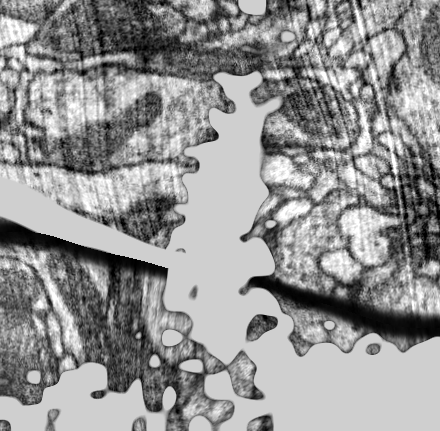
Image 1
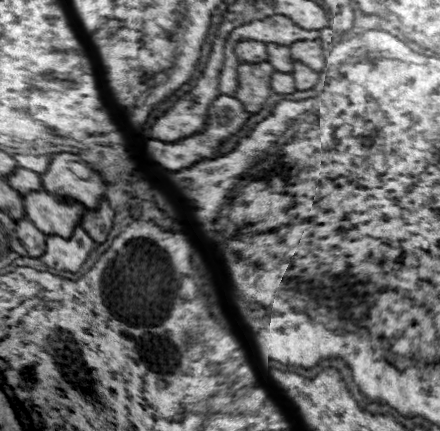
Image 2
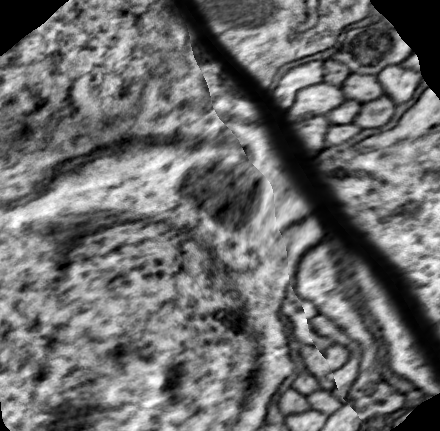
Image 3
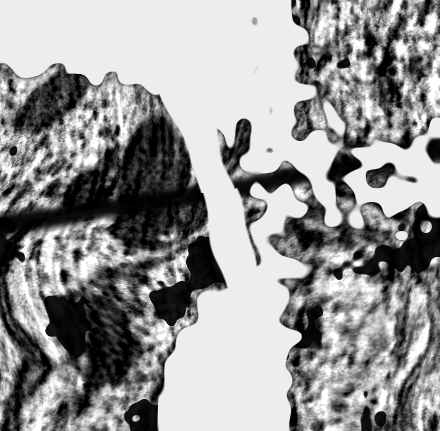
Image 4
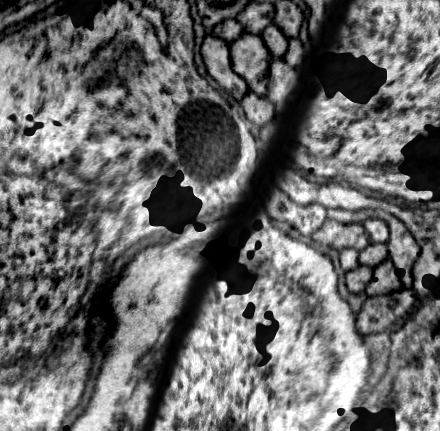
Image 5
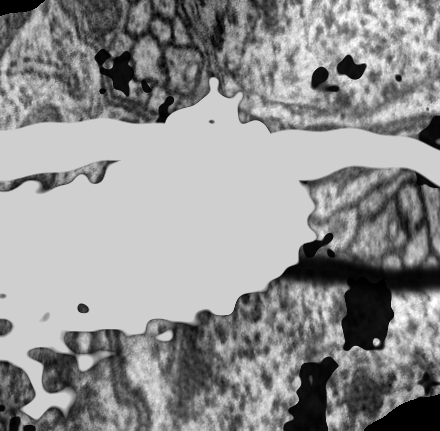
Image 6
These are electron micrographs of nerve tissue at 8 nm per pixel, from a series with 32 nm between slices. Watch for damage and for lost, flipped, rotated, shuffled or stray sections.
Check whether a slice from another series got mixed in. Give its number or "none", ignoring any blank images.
1

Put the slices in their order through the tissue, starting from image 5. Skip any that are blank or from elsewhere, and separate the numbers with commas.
5, 3, 6, 2, 4

